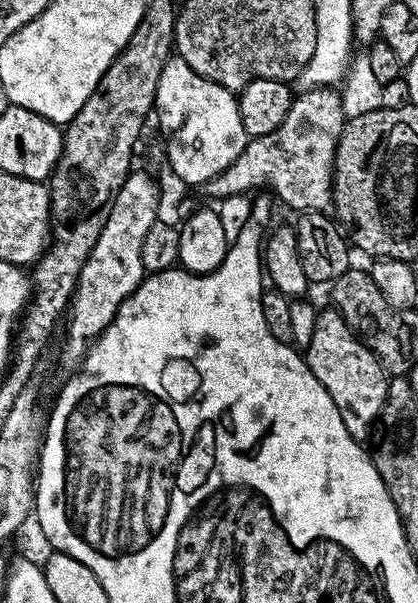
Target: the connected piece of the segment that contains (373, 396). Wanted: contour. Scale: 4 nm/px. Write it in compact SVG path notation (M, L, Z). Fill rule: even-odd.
M334 309L327 310L321 310L316 317L314 337L310 337L310 345L306 349L308 368L312 370L314 377L318 377L318 381L322 381L322 385L326 385L326 393L334 397L334 405L338 405L338 413L342 413L342 421L350 437L354 437L357 441L364 441L367 435L369 438L384 404L389 376L381 367L380 362L376 360L373 351L348 328L344 318Z

